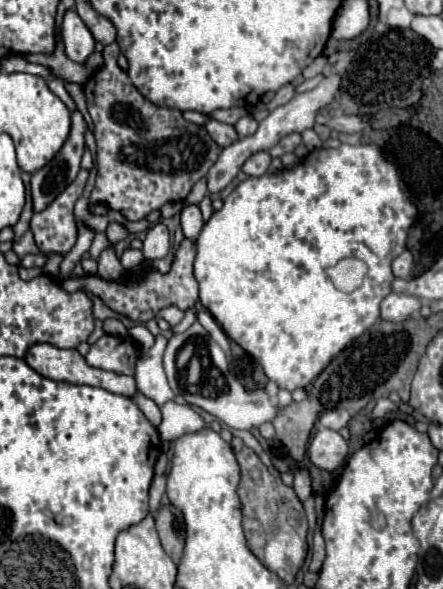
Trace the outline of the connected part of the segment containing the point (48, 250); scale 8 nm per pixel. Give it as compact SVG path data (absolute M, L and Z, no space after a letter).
M80 170L76 180L42 212L32 216L36 246L44 254L66 254L76 242L74 204L84 192L88 170Z

